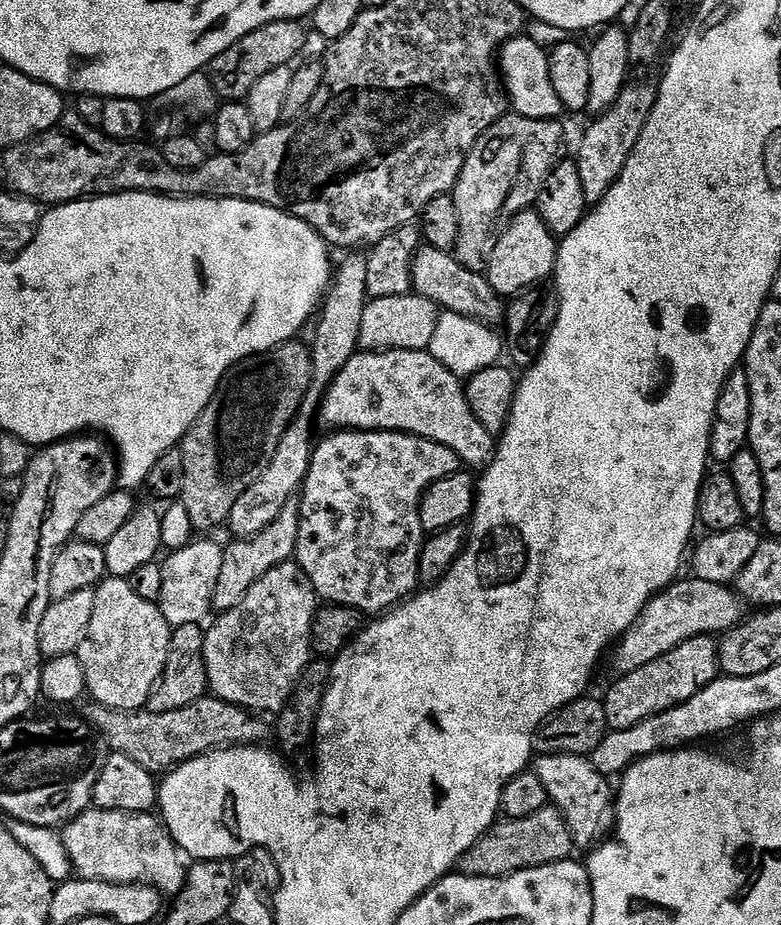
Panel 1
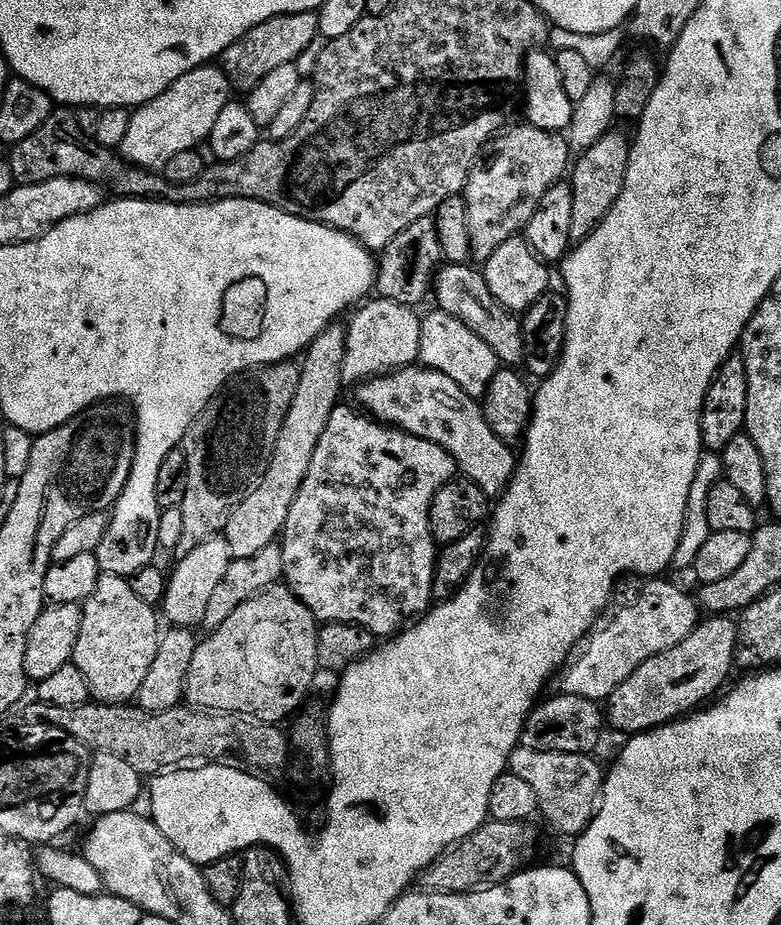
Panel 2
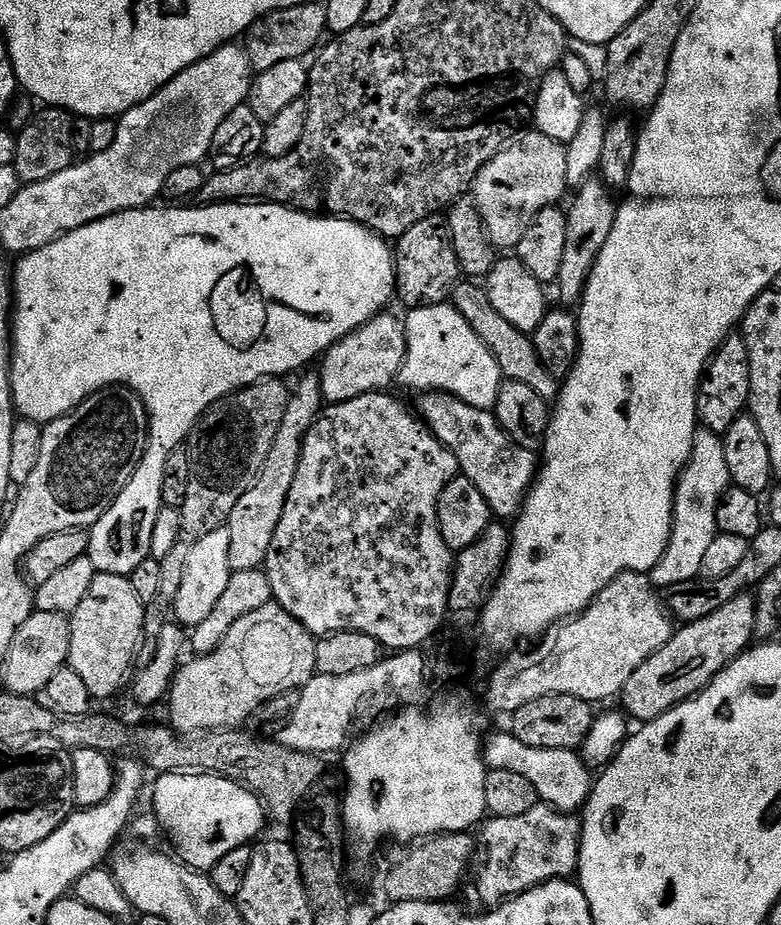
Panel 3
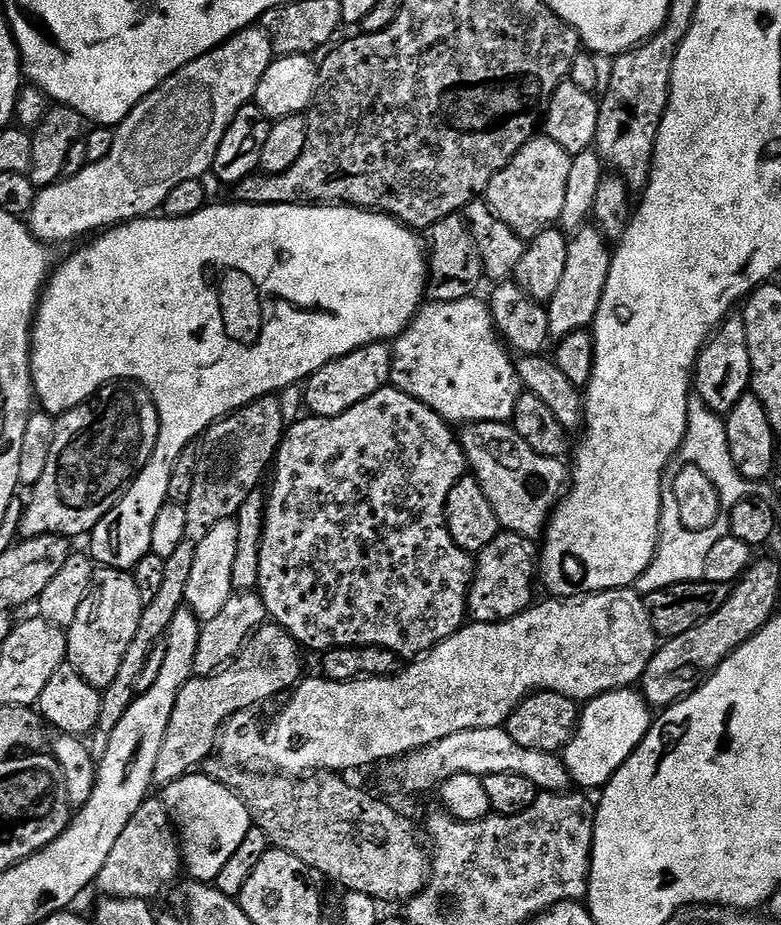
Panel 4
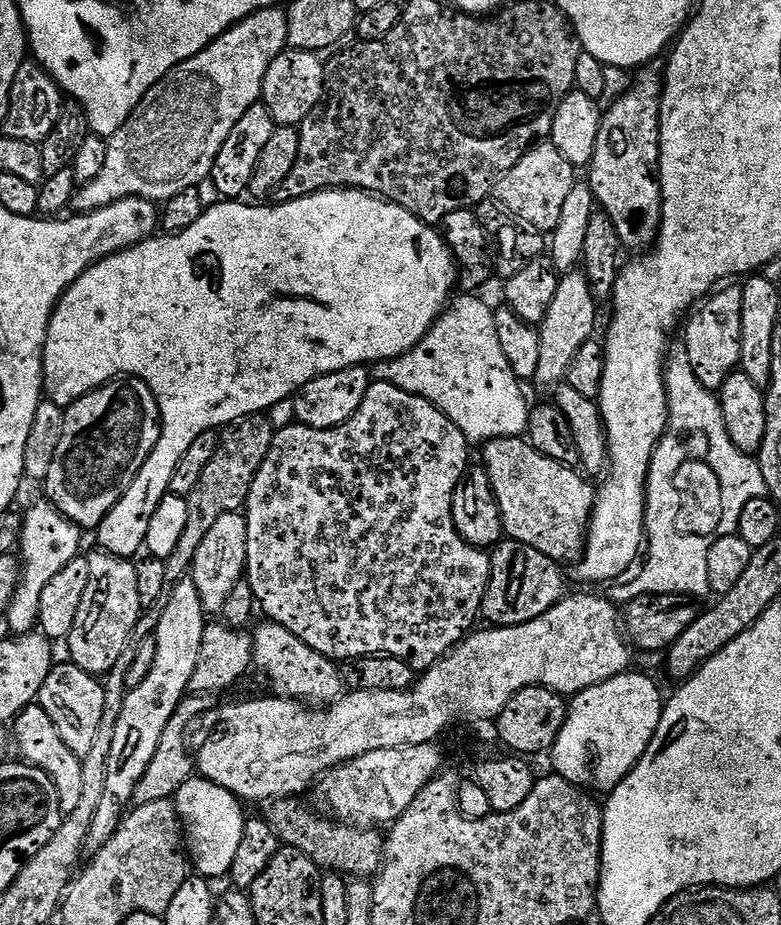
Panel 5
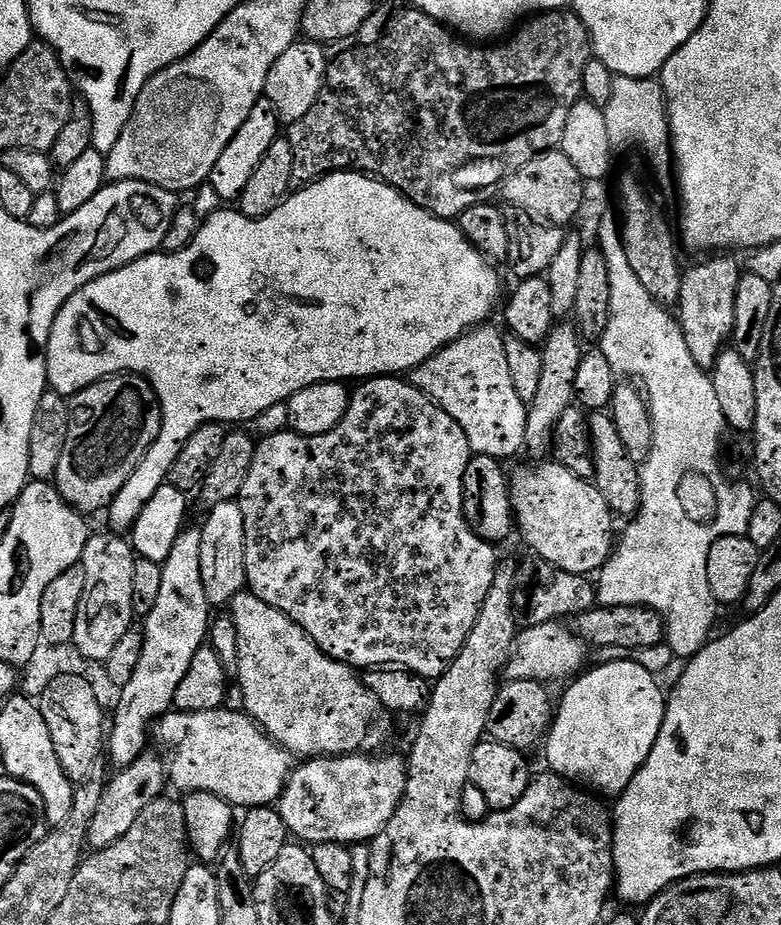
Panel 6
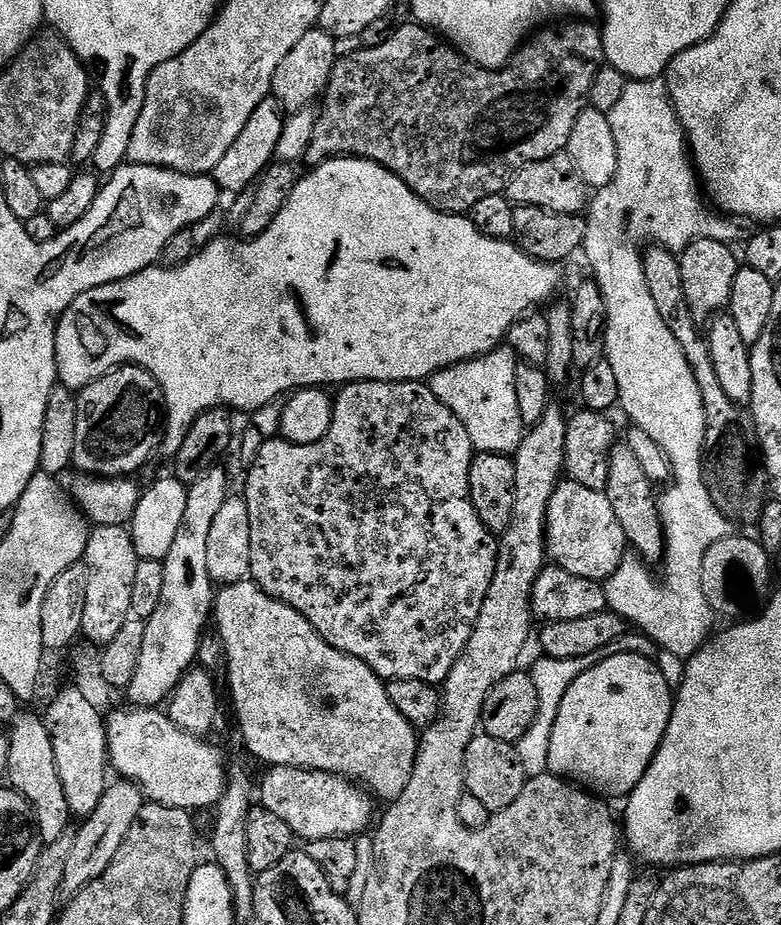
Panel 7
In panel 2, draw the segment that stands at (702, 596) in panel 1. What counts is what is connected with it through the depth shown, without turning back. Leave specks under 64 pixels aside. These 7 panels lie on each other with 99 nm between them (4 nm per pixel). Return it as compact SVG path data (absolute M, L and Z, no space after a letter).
M632 578L627 581L628 589L618 596L620 608L613 607L610 615L597 623L578 655L563 669L563 695L607 701L614 690L618 690L618 686L642 666L642 662L650 662L654 654L678 646L686 634L695 630L702 619L697 601L664 579L668 578Z

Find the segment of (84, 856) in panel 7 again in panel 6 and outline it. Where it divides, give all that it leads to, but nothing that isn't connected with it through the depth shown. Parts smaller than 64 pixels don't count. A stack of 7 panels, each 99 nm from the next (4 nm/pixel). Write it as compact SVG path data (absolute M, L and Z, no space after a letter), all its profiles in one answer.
M151 754L139 756L128 768L119 769L116 775L120 776L114 777L113 780L111 777L104 785L104 794L102 796L102 802L99 803L98 814L94 816L94 822L90 824L90 830L88 831L89 849L99 850L113 846L124 834L130 833L131 827L142 818L146 808L156 799L163 797L166 792L164 787L169 787L170 784L170 777L165 761L161 757L159 760L158 757L151 756Z

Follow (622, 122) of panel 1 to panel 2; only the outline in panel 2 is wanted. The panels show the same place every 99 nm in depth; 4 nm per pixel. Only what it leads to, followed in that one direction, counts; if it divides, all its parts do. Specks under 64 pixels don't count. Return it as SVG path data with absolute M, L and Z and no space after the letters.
M619 130L606 133L590 150L579 153L577 162L570 172L570 183L574 194L574 218L570 225L570 234L573 241L579 242L587 239L589 235L610 214L614 202L624 189L624 179L628 169L629 137L624 137Z

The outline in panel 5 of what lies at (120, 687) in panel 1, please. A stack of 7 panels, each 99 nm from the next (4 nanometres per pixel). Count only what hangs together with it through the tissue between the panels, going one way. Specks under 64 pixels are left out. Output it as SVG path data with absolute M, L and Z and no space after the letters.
M103 550L87 557L90 562L90 586L82 598L78 618L74 618L74 630L70 630L66 647L71 663L77 664L97 678L111 673L121 663L124 651L137 631L142 609L138 602L138 574L136 564L123 556L111 556Z

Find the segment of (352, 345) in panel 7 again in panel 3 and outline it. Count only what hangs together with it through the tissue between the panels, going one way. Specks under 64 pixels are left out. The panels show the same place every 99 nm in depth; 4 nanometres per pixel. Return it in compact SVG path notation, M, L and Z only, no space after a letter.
M241 202L239 204L214 204L211 206L195 206L196 208L184 208L188 206L172 206L176 208L160 208L161 206L149 206L147 208L131 208L125 212L118 214L110 214L101 220L90 222L86 226L82 226L78 230L68 232L64 236L60 236L54 242L50 242L46 246L42 246L33 252L23 253L19 257L20 260L14 264L14 271L10 276L10 288L14 293L14 311L10 316L10 339L12 341L12 403L15 411L19 413L25 420L33 420L41 426L48 424L52 420L57 420L72 412L80 404L83 404L89 396L93 396L95 392L101 392L103 388L111 388L113 386L123 386L130 388L132 391L140 395L140 400L146 406L148 411L148 427L150 435L148 437L148 445L144 451L142 462L138 466L138 470L134 470L134 478L130 478L130 482L126 486L126 490L122 490L120 499L114 506L110 506L110 510L106 510L106 514L102 514L102 518L98 523L92 525L88 532L88 556L94 562L97 572L105 572L106 574L118 574L119 576L131 577L134 570L138 570L138 566L142 566L142 562L146 562L151 557L150 538L154 535L154 522L158 522L158 514L161 510L160 499L162 498L162 474L166 474L166 458L170 458L170 454L174 449L181 447L191 437L192 429L196 427L204 413L208 411L212 405L218 403L232 395L233 392L249 388L251 384L256 384L259 380L271 380L273 378L287 377L287 372L299 373L301 370L307 369L308 364L319 361L329 348L334 347L342 338L346 338L350 333L356 332L363 324L369 324L371 320L376 319L385 311L384 308L396 296L396 257L393 249L390 247L389 241L382 236L377 236L375 232L365 228L362 224L355 224L352 220L343 218L329 218L327 216L314 216L306 212L297 212L295 208L286 208L282 204L266 204L263 202Z

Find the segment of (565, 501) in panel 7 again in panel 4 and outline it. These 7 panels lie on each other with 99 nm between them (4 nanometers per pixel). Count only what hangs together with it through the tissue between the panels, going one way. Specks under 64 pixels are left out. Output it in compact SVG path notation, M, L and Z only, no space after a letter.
M478 422L466 424L459 429L458 439L460 449L464 451L464 458L471 475L475 476L478 486L482 486L482 494L490 498L490 506L494 506L494 514L498 514L501 529L514 534L522 534L529 538L536 538L548 526L548 518L553 508L560 503L570 484L570 472L564 460L546 458L542 454L534 454L526 442L512 429L508 422Z

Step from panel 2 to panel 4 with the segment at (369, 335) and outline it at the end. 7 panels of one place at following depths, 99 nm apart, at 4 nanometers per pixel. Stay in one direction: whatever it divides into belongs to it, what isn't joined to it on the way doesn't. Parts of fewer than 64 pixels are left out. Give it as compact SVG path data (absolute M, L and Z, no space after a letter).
M387 343L362 346L318 370L303 385L304 407L313 416L334 418L346 414L350 406L358 406L370 394L389 387L392 378L392 350Z

